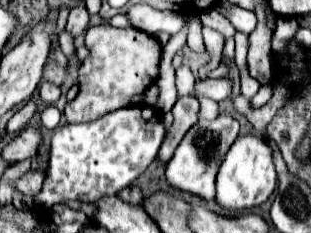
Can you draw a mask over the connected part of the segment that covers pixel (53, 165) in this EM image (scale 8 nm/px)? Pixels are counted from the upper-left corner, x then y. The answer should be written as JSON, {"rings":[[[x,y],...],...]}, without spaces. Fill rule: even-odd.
{"rings":[[[124,107],[104,115],[94,123],[78,123],[56,127],[52,135],[50,165],[44,187],[36,195],[36,205],[50,211],[64,199],[92,203],[104,195],[116,195],[120,189],[132,185],[140,173],[156,159],[164,139],[164,125],[160,113],[152,107]]]}

